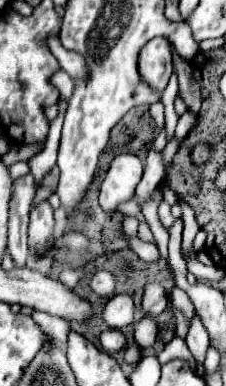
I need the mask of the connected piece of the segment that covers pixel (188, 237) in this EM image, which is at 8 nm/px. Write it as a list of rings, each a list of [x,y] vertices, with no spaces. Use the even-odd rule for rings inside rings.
[[[180,201],[180,207],[182,207],[182,217],[184,217],[184,235],[182,235],[182,245],[184,245],[186,249],[194,251],[194,249],[192,249],[192,239],[196,237],[196,233],[200,231],[200,227],[198,227],[198,223],[196,223],[196,219],[194,219],[194,211],[192,211],[192,207],[186,205],[184,201]]]

